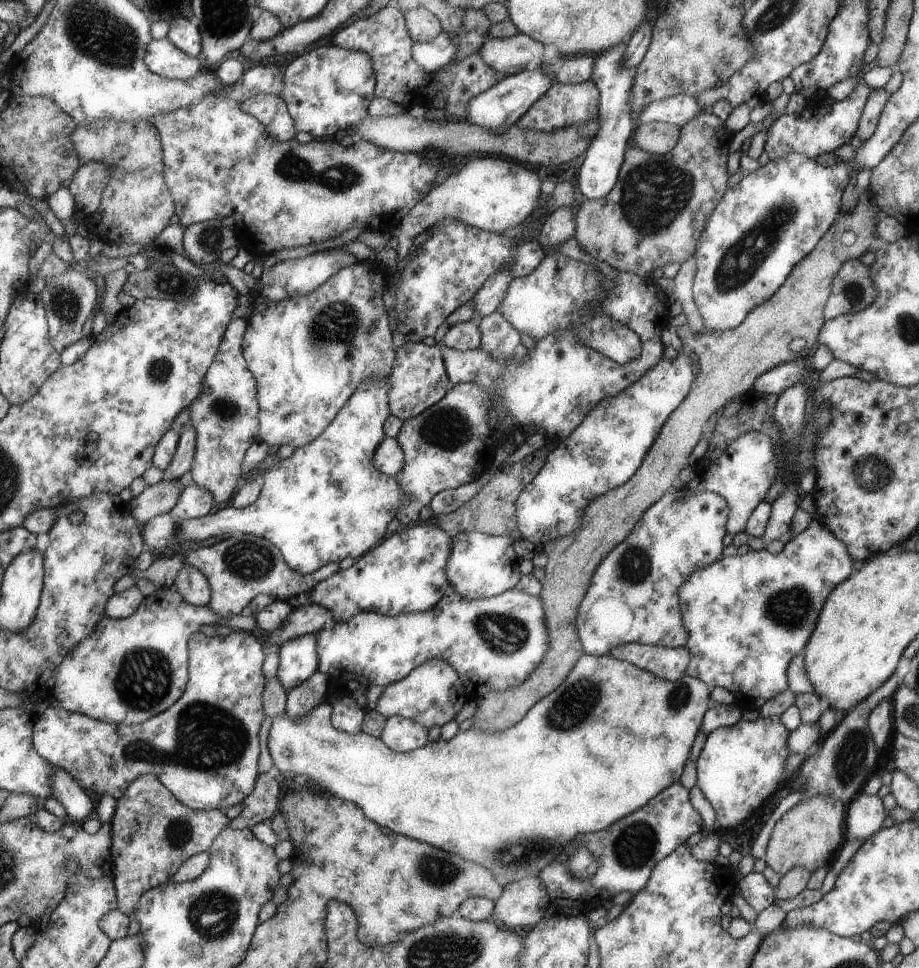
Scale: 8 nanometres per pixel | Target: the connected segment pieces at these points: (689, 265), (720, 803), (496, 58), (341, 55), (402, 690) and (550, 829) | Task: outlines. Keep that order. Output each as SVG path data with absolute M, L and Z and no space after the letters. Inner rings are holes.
M692 255L681 264L678 274L672 279L672 288L674 298L682 303L683 313L688 318L688 324L699 330L699 328L704 328L705 324L693 299L693 282L696 273L697 256Z
M777 716L767 719L762 717L754 721L740 719L729 727L713 730L705 740L697 761L697 781L704 796L710 801L717 814L717 830L730 830L743 823L762 802L770 798L770 794L786 782L790 773L784 772L784 760L791 754L788 747L789 730Z
M524 33L507 39L490 37L477 52L485 63L503 77L524 71L530 60L544 56L544 45Z
M336 45L318 46L306 54L298 55L285 68L282 98L296 122L298 131L309 132L314 138L336 139L369 115L368 107L375 97L373 60L365 53Z
M442 659L430 660L410 671L400 682L389 684L384 688L375 710L390 718L400 715L422 723L426 728L442 726L456 718L465 702L456 702L458 674L448 662Z
M585 653L560 687L550 692L536 706L530 708L528 714L524 715L524 718L516 723L516 726L510 725L503 731L483 731L471 727L469 730L458 731L450 740L439 738L438 741L429 742L425 747L417 748L412 752L399 753L378 737L367 733L353 735L336 728L332 723L332 710L330 709L333 698L327 697L324 703L320 703L298 719L289 717L285 712L280 716L275 716L272 719L273 726L269 730L267 743L274 766L281 773L295 779L297 785L303 783L312 787L313 792L326 793L328 796L334 795L357 804L363 814L379 824L381 828L390 828L394 834L434 845L436 848L458 855L464 860L482 865L494 874L506 874L506 876L518 874L516 878L536 877L540 871L556 860L555 856L559 855L564 846L570 844L576 836L587 832L603 831L612 823L624 819L626 815L643 807L658 793L679 782L684 774L685 764L691 758L692 743L698 731L701 730L702 716L708 710L708 700L710 700L708 687L709 685L702 679L691 677L688 674L677 681L667 681L654 676L646 669L639 669L637 665L618 660L617 657L611 657L609 654L594 656Z

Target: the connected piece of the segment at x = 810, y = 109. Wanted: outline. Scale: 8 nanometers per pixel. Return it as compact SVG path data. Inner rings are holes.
M864 82L856 85L853 92L842 101L835 101L828 106L808 104L799 113L784 115L767 128L764 152L770 159L780 158L790 153L802 153L816 159L818 155L828 155L834 150L848 144L859 128L859 121L864 114L865 104L872 94L872 89Z

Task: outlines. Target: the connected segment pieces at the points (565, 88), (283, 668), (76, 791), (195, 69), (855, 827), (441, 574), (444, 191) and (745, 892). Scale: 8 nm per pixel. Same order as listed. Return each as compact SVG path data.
M590 78L580 84L562 84L554 81L553 86L529 108L524 116L517 120L517 125L523 129L536 129L539 131L555 131L578 123L585 123L598 118L599 90Z
M317 633L289 640L278 653L277 679L287 692L308 681L319 670Z
M54 768L51 780L52 797L63 804L69 820L83 824L94 808L89 794L66 769Z
M167 37L149 42L144 61L150 72L170 79L188 80L200 72L198 58L190 58Z
M858 793L849 802L846 815L846 840L866 840L882 829L887 816L882 799L878 795Z
M420 522L403 526L382 544L348 569L321 580L313 588L311 599L333 612L334 622L349 622L361 612L377 612L389 617L404 613L430 611L449 593L449 579L445 573L452 554L453 537L435 522Z
M483 155L472 158L470 162L456 165L453 173L434 187L389 235L394 236L398 242L398 270L394 274L399 274L407 254L414 247L412 240L418 234L433 228L441 219L448 217L482 229L484 232L497 233L514 224L524 224L525 220L529 219L530 213L534 212L540 198L540 178L532 170L520 166L519 163L508 162L504 157Z
M752 871L737 879L742 896L748 904L760 912L775 902L773 886L763 877L761 872Z

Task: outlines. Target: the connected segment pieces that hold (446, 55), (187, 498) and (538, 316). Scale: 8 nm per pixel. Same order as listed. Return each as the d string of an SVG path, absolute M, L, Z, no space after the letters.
M442 31L434 41L412 45L414 60L427 72L432 73L452 62L456 52L455 39Z
M190 484L189 487L183 489L177 506L169 512L169 515L174 520L199 519L212 510L214 503L211 492L198 485Z
M550 253L544 257L541 265L530 274L525 277L514 278L498 310L506 316L515 329L518 329L518 332L528 334L535 341L543 340L545 336L554 335L561 331L573 331L584 346L610 357L618 364L629 363L630 360L638 358L641 353L641 339L637 332L614 320L599 307L599 301L603 300L605 292L603 288L599 288L598 277L599 272L595 264L572 260L562 253Z

